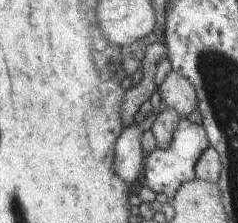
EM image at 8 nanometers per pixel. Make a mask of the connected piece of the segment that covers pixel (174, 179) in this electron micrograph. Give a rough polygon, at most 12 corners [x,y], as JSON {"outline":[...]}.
{"outline":[[182,117],[170,147],[146,158],[144,179],[174,203],[209,147],[205,130]]}

